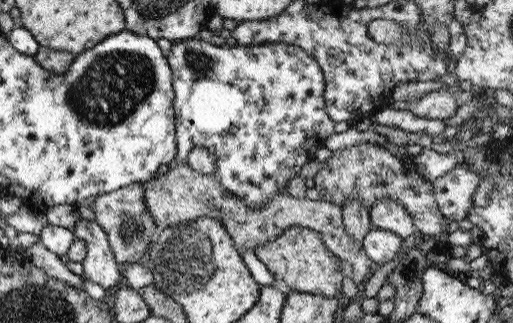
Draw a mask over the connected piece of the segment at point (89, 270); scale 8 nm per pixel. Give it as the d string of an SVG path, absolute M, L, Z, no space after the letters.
M81 217L73 223L72 231L74 238L85 242L86 254L80 263L84 279L89 279L104 290L115 287L122 274L113 259L105 231L95 221L87 221Z

